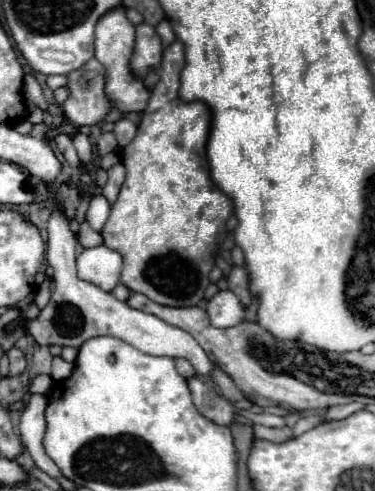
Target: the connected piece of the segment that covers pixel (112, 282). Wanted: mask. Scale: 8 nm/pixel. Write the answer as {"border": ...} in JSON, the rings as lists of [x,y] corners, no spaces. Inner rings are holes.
{"border":[[[105,245],[85,249],[77,257],[77,275],[79,279],[85,279],[103,291],[111,291],[119,283],[121,275],[121,255],[117,251],[107,249]]]}

